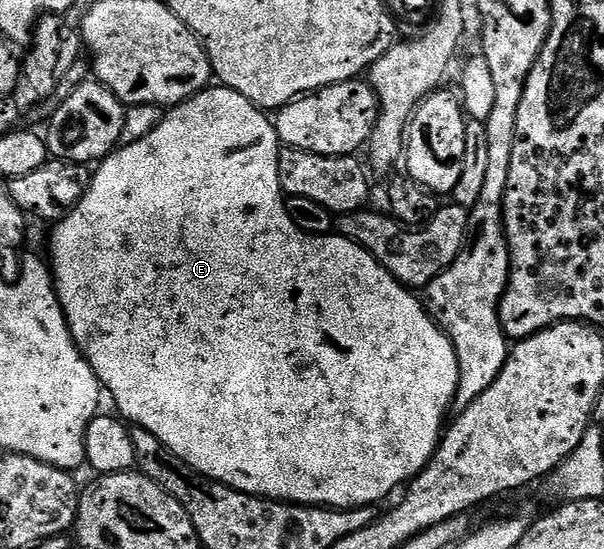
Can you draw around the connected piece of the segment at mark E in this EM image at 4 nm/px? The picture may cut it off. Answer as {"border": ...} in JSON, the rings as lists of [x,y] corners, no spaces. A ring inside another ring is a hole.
{"border":[[[207,87],[195,97],[190,97],[182,104],[173,106],[163,116],[161,123],[148,135],[144,135],[144,139],[131,145],[122,145],[110,156],[103,157],[97,168],[93,170],[84,199],[80,199],[78,206],[53,226],[54,234],[50,237],[50,253],[54,256],[52,272],[70,334],[76,347],[86,357],[94,374],[98,376],[98,382],[102,384],[109,400],[110,397],[114,400],[115,407],[119,409],[117,412],[131,426],[139,425],[146,435],[160,439],[160,443],[164,443],[164,447],[168,447],[172,455],[180,455],[180,459],[184,459],[188,467],[196,467],[200,475],[208,475],[208,479],[216,479],[236,491],[244,491],[257,497],[268,497],[272,501],[289,501],[291,505],[321,505],[328,509],[360,509],[377,506],[377,501],[384,500],[397,485],[402,487],[413,481],[415,475],[433,459],[435,451],[438,450],[438,442],[444,436],[444,426],[448,421],[446,412],[448,414],[451,412],[454,396],[458,394],[458,381],[461,379],[457,352],[449,335],[426,312],[425,304],[419,298],[417,301],[414,298],[417,296],[407,286],[401,285],[367,249],[341,235],[314,237],[311,233],[302,233],[300,227],[292,223],[290,213],[286,210],[286,197],[280,187],[280,167],[278,166],[280,142],[273,120],[257,105],[244,99],[244,95],[225,87],[214,88]]]}

